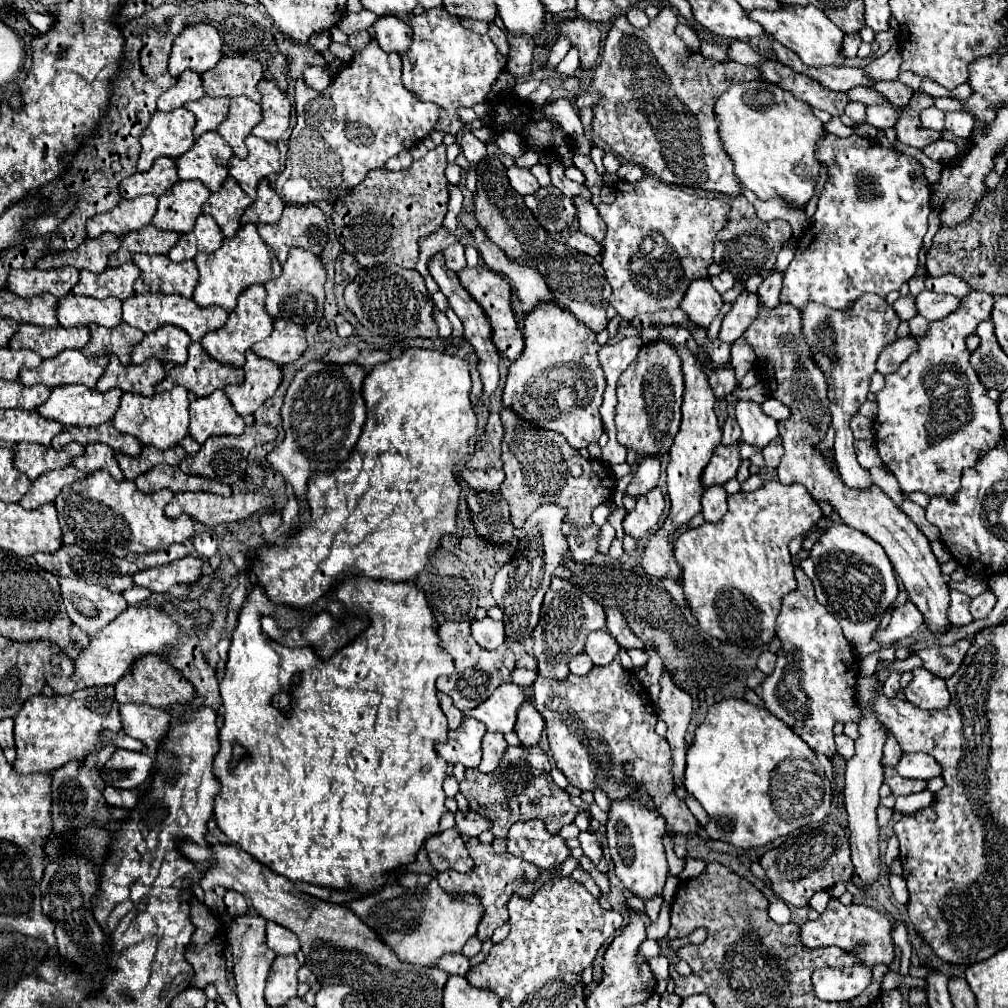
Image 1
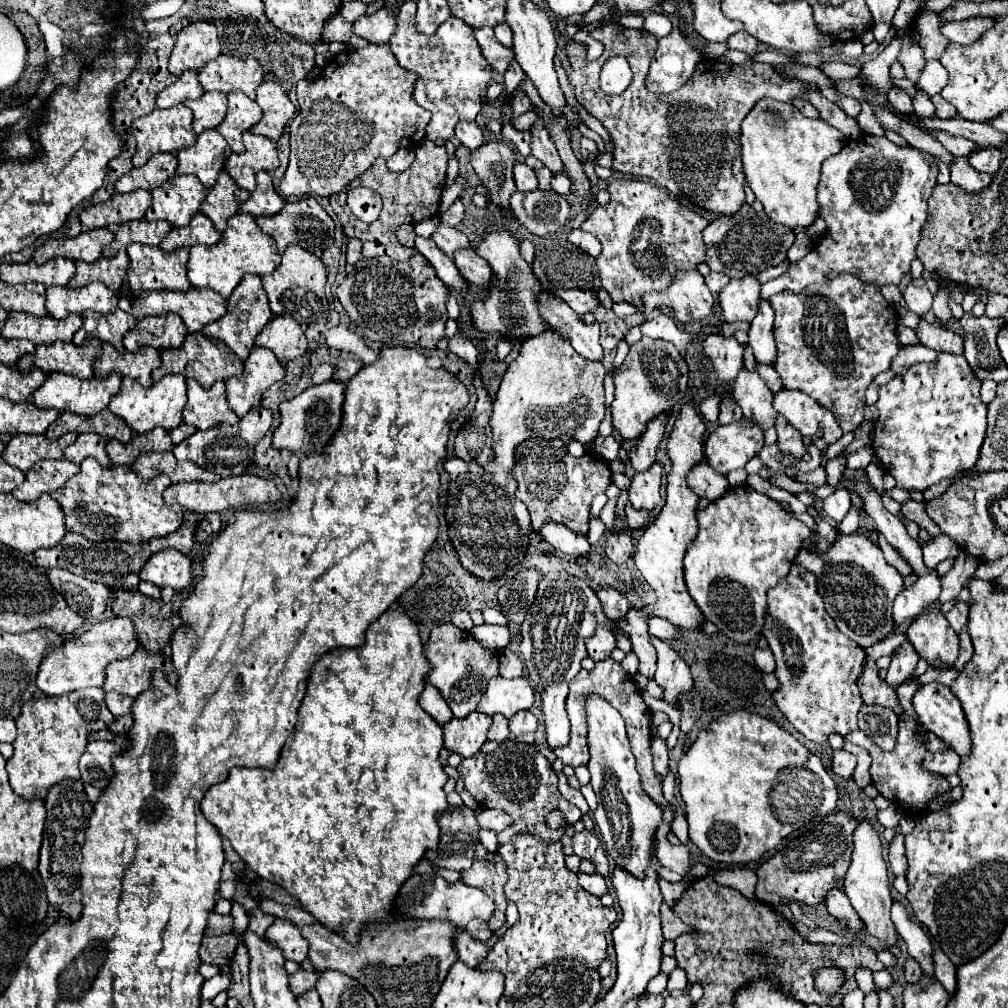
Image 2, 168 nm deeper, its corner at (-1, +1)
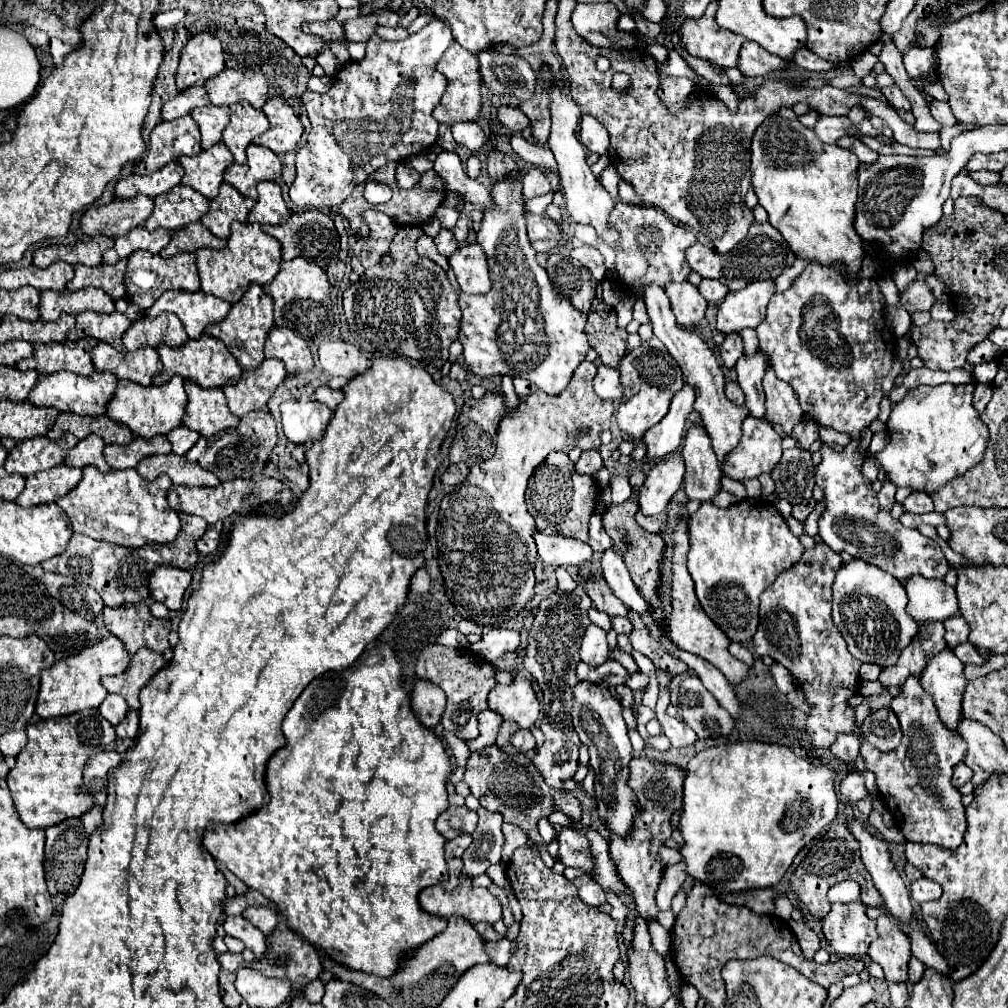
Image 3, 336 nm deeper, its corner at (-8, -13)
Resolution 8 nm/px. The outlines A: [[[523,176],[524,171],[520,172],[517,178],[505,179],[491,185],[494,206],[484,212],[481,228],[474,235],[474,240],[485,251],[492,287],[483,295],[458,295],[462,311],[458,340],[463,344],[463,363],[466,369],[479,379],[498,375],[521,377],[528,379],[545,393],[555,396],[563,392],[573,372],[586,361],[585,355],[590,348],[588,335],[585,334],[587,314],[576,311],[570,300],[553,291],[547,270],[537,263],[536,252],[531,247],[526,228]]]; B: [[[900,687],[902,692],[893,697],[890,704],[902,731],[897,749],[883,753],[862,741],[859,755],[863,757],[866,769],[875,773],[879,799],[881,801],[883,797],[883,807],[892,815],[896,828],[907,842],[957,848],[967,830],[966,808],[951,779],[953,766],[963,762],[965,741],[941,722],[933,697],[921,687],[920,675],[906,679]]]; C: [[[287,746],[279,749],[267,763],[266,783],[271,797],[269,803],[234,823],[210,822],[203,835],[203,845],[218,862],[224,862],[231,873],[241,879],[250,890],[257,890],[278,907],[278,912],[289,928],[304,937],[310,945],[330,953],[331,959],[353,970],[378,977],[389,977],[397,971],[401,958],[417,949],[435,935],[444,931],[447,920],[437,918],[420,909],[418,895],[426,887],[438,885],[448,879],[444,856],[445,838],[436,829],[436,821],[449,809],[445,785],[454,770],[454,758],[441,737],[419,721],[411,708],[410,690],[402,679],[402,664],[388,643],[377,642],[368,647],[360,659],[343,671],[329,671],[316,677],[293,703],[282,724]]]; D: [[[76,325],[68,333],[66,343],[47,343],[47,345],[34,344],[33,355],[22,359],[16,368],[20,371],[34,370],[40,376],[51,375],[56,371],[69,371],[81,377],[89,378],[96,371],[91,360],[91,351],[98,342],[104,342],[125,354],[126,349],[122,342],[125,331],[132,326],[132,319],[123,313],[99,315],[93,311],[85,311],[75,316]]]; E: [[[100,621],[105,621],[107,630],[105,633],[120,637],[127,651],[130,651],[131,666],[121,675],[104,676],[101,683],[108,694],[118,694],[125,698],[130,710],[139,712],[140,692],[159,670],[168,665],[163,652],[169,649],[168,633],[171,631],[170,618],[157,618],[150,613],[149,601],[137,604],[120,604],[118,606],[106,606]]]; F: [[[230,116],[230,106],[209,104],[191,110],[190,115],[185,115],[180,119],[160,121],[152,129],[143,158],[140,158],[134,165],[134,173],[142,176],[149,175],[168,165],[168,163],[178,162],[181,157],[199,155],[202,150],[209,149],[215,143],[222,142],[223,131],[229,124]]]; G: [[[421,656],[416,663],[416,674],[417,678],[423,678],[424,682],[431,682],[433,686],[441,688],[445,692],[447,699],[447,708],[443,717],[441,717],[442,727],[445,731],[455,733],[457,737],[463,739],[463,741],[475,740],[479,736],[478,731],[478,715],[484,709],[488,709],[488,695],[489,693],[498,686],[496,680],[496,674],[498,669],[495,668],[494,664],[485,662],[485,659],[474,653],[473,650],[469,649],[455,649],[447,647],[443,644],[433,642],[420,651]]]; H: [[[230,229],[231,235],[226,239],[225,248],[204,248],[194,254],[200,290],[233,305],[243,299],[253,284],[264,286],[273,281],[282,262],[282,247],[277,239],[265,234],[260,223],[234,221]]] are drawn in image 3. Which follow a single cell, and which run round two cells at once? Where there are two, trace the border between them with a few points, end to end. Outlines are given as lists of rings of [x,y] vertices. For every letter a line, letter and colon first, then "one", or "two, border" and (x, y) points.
A: one
B: one
C: one
D: two, border (68, 341), (76, 342), (85, 337), (92, 337), (98, 341)
E: two, border (162, 655), (148, 647), (144, 647), (137, 650), (132, 656)
F: two, border (190, 115), (198, 127), (199, 143), (202, 149)
G: one
H: one

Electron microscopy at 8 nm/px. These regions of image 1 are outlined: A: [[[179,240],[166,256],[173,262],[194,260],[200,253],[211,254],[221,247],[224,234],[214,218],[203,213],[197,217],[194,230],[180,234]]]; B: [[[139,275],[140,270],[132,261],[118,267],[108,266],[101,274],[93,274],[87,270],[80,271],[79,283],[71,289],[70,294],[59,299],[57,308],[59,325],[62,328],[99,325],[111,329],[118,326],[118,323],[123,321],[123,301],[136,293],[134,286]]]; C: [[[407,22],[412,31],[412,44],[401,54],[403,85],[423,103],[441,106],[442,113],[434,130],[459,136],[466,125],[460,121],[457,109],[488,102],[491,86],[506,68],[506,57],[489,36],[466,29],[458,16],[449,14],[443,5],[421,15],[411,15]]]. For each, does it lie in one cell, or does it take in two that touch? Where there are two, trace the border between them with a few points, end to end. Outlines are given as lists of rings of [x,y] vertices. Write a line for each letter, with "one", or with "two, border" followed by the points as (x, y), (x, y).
A: one
B: two, border (71, 293), (99, 298), (113, 296), (122, 301)
C: one

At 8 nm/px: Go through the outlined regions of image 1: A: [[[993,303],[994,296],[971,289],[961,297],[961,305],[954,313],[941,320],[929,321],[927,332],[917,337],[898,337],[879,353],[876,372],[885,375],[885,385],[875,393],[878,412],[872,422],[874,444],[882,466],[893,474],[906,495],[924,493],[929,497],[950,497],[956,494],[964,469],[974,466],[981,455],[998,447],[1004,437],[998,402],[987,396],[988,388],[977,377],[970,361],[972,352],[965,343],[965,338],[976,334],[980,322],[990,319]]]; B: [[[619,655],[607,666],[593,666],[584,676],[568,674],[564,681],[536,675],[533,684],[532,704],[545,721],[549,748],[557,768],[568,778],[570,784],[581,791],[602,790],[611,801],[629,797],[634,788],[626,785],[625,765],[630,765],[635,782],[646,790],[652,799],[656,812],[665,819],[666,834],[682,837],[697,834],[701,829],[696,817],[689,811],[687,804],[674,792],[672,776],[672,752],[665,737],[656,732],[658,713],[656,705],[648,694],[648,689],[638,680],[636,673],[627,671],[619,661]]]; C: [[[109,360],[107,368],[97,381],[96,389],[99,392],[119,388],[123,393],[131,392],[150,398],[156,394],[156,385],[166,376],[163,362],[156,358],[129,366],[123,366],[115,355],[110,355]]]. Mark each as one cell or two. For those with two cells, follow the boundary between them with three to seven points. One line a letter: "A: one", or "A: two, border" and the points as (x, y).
A: two, border (915, 337), (916, 347), (899, 367), (885, 375)
B: one
C: one

